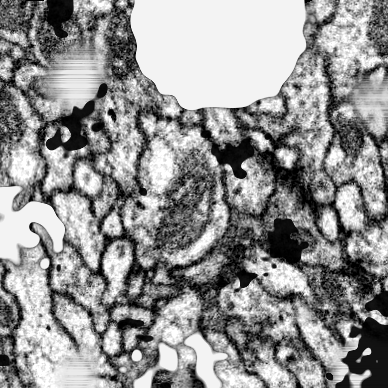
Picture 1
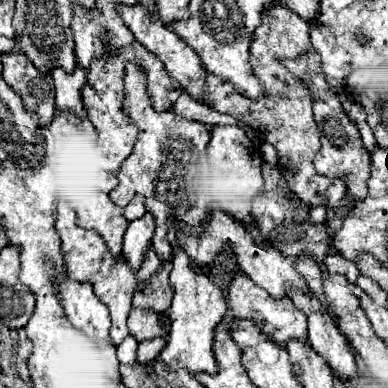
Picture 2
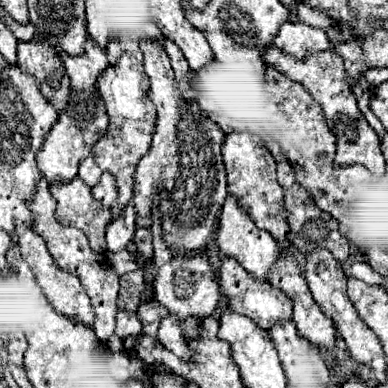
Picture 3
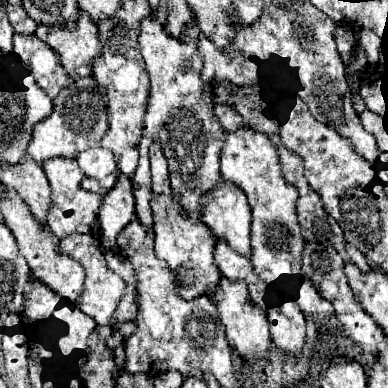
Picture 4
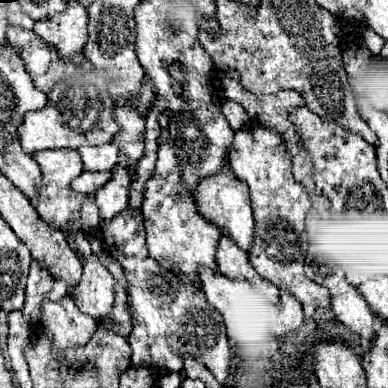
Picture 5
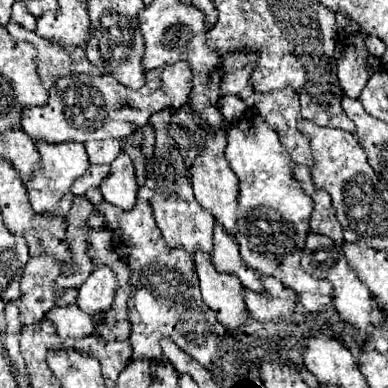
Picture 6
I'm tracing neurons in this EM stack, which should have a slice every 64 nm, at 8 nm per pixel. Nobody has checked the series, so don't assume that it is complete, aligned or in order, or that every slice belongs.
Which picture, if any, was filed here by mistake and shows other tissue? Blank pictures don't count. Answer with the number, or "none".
none

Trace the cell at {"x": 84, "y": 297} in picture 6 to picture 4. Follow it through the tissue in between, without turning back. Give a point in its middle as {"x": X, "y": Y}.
{"x": 105, "y": 288}

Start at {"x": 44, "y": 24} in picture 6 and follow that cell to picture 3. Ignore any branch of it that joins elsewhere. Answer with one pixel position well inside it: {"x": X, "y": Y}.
{"x": 84, "y": 72}

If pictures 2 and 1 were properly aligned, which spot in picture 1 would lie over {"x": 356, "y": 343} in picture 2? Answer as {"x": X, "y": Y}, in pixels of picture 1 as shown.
{"x": 341, "y": 327}

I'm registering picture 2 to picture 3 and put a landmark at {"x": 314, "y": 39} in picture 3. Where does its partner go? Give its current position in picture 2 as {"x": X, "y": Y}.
{"x": 296, "y": 30}

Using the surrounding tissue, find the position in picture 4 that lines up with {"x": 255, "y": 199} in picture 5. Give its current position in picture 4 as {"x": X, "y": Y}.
{"x": 249, "y": 193}

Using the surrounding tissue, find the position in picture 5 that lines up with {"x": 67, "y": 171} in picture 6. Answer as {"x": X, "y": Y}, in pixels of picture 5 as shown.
{"x": 61, "y": 172}

